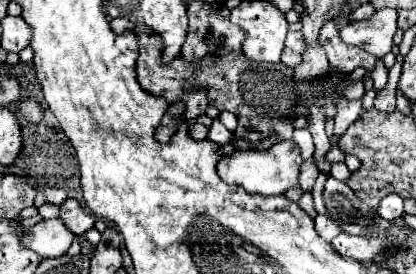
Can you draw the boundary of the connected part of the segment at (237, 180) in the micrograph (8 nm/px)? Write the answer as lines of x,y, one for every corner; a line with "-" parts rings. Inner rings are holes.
284,140
268,150
236,150
230,156
222,156
220,162
216,164
216,172
220,178
226,178
228,184
238,184
250,194
262,194
262,196
280,196
288,188
298,184
298,174
300,174
300,148
296,146
294,140

